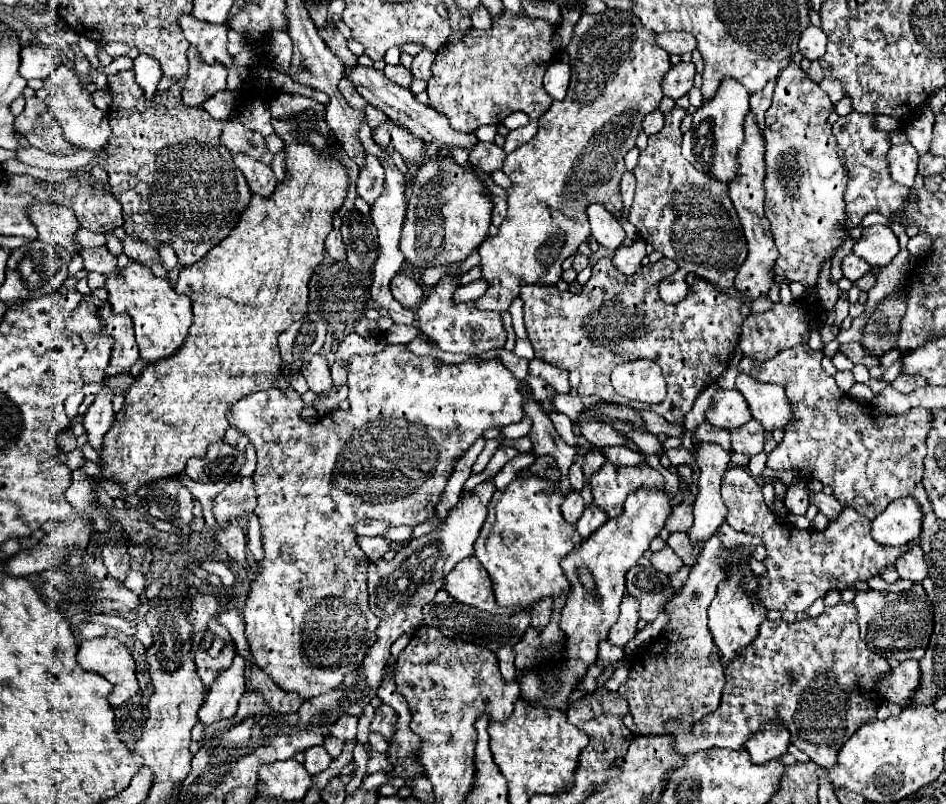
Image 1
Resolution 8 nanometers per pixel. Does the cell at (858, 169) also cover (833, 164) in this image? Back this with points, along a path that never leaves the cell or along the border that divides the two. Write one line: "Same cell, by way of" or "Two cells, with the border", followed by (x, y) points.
Two cells, with the border (832, 125), (833, 133), (837, 138), (840, 150), (842, 150), (845, 165), (849, 172), (849, 180), (844, 194), (846, 219), (845, 222), (842, 222)

